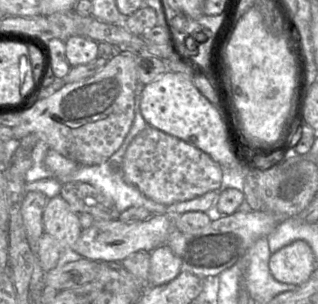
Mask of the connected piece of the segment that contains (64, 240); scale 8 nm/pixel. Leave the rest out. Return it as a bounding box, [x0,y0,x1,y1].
[43,196,82,251]

